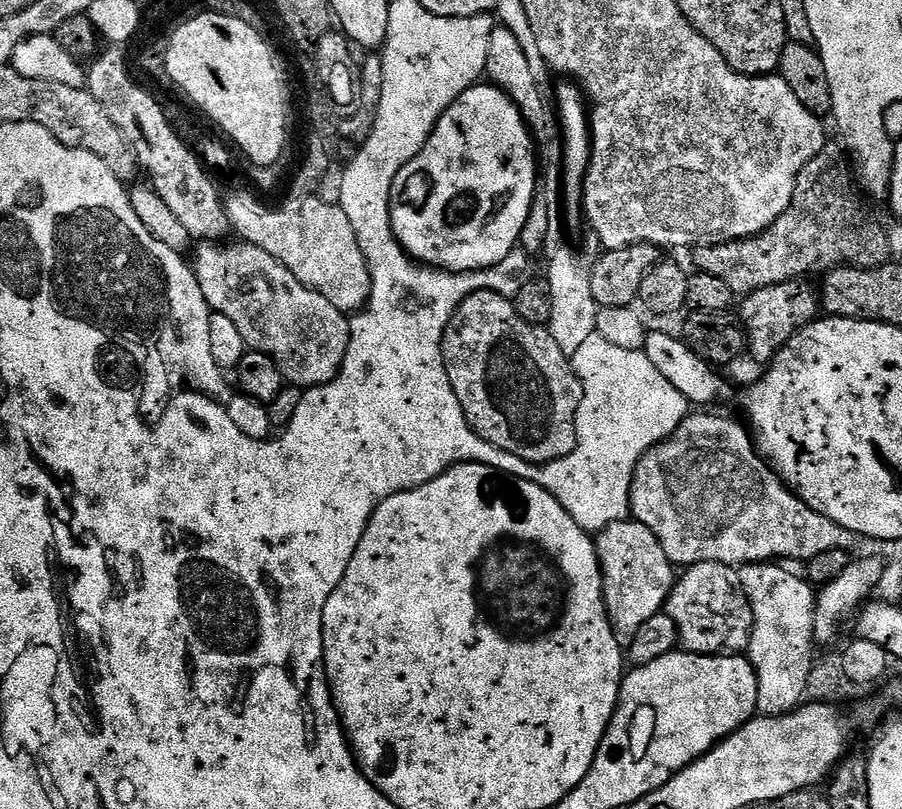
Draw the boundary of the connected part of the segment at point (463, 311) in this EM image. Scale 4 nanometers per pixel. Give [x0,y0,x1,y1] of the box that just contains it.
[442,294,568,466]

